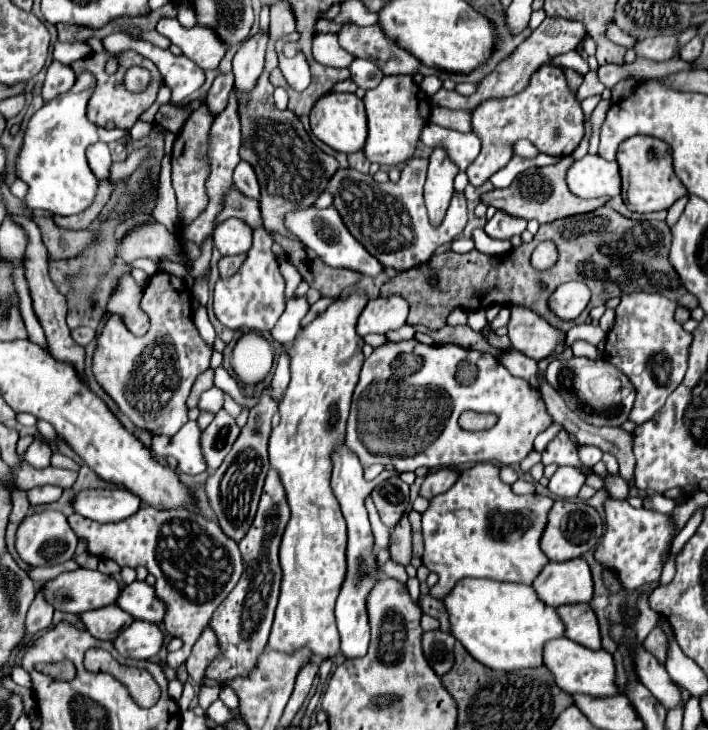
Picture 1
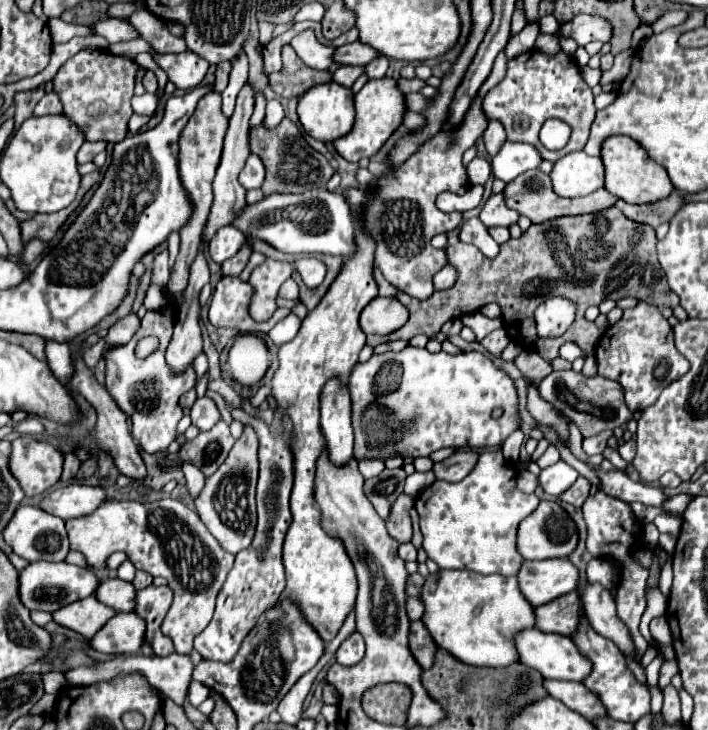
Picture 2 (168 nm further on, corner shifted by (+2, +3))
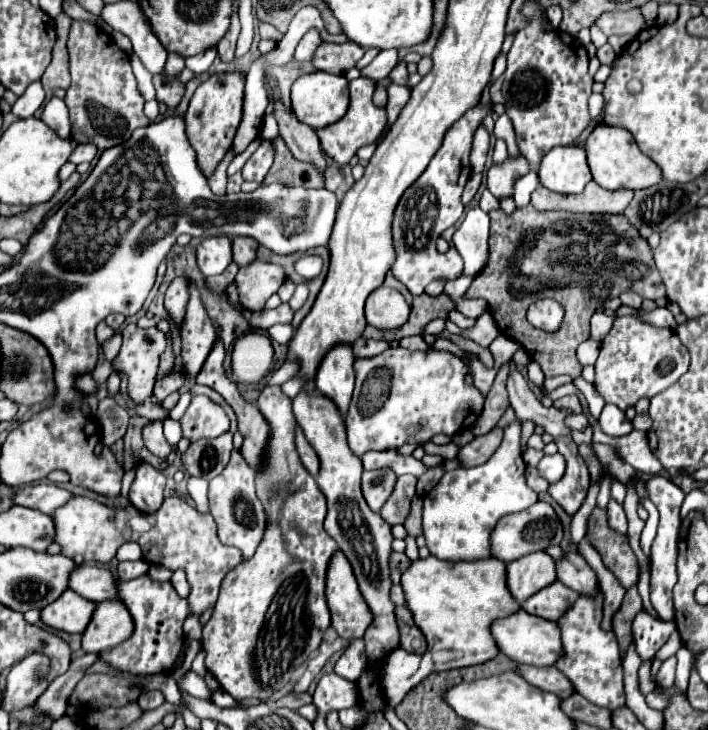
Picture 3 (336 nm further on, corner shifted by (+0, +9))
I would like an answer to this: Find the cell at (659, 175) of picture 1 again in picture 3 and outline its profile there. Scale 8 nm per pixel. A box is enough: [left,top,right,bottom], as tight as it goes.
[586,124,662,190]

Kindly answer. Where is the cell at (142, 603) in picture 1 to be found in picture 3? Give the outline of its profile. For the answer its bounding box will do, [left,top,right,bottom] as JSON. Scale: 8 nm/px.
[68,564,116,602]

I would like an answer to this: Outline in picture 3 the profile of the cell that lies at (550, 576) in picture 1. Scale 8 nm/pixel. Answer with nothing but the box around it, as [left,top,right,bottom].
[506,552,556,604]

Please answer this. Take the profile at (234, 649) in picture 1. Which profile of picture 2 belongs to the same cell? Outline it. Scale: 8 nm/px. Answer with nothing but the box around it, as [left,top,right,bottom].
[194,408,292,662]

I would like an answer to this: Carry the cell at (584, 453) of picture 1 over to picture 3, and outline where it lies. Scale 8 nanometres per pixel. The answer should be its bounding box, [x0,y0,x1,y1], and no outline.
[600,404,634,436]

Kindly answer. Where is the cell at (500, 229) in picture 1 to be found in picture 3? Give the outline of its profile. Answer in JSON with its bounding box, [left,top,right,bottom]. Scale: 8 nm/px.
[488,156,530,198]

